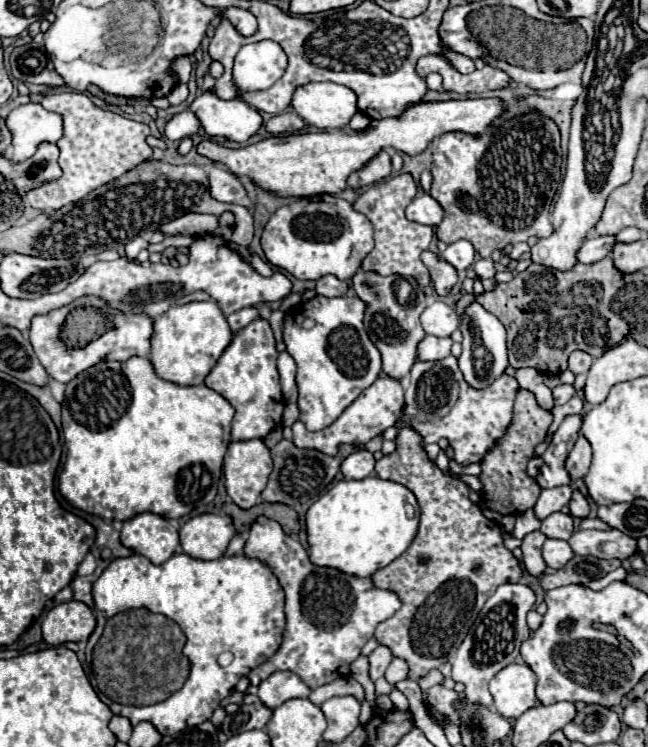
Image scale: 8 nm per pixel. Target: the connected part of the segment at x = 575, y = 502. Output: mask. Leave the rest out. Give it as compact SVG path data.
M577 489L573 491L573 497L569 501L569 509L571 509L571 515L579 517L579 519L585 519L589 515L589 503Z

